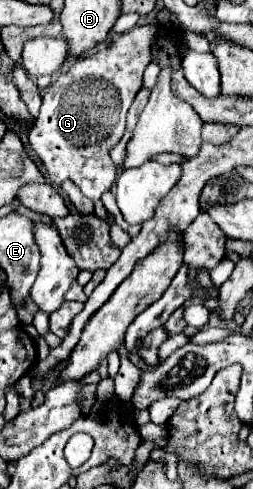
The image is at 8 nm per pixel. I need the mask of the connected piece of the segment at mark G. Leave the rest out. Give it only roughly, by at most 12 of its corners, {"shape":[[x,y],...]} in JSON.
{"shape":[[154,24],[44,90],[32,150],[94,202],[150,64]]}

